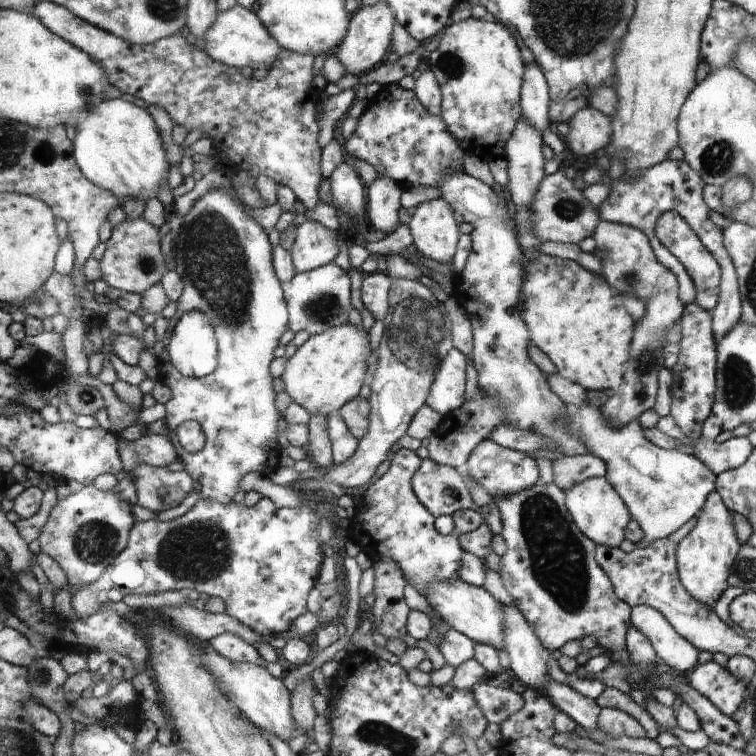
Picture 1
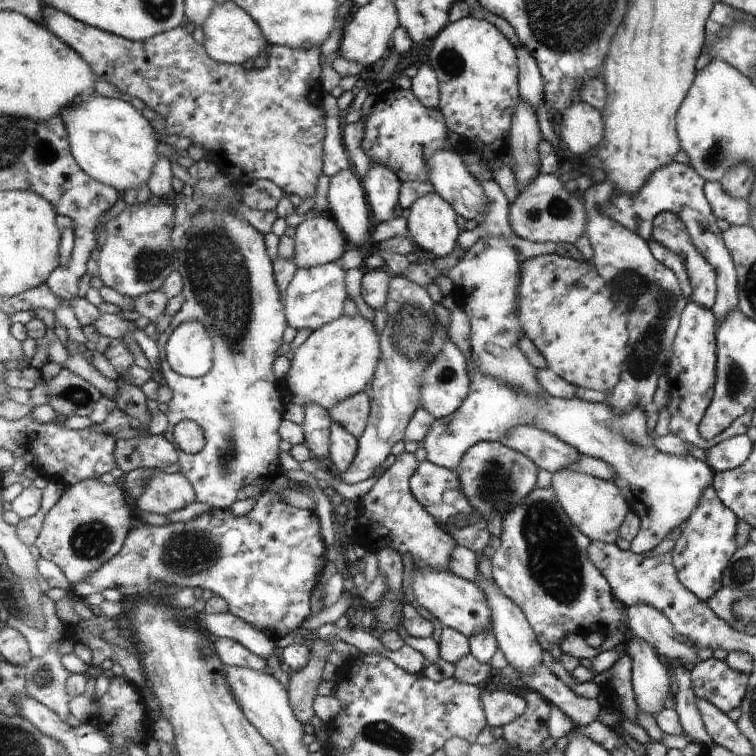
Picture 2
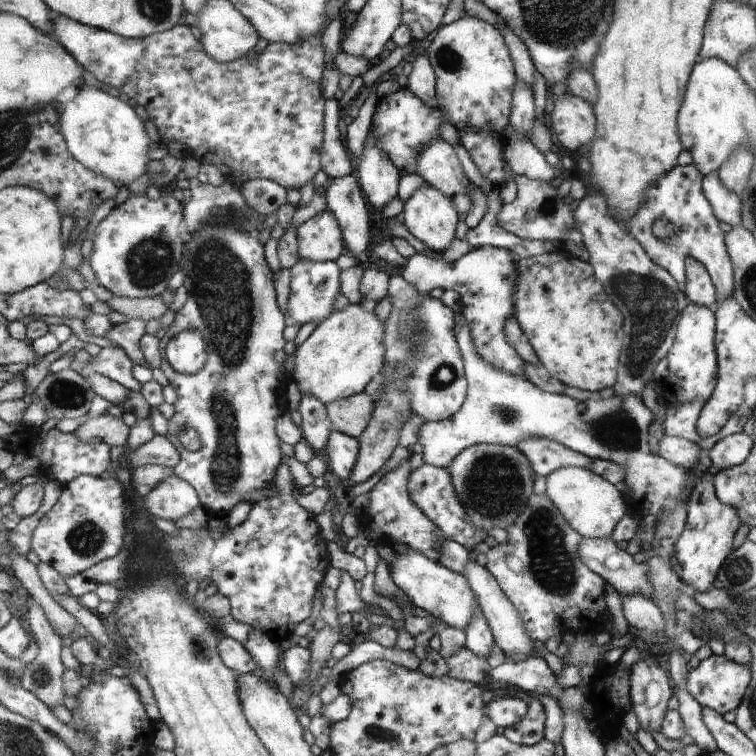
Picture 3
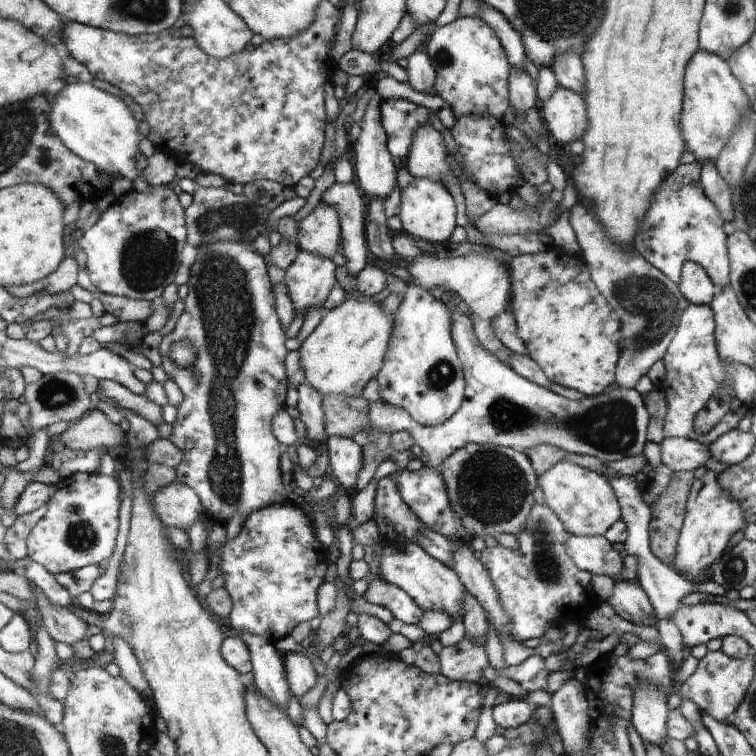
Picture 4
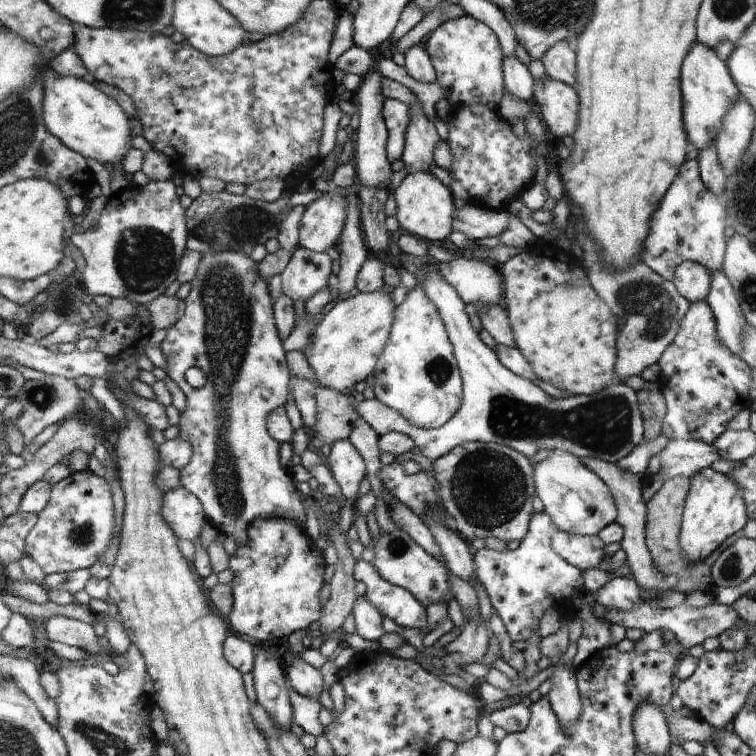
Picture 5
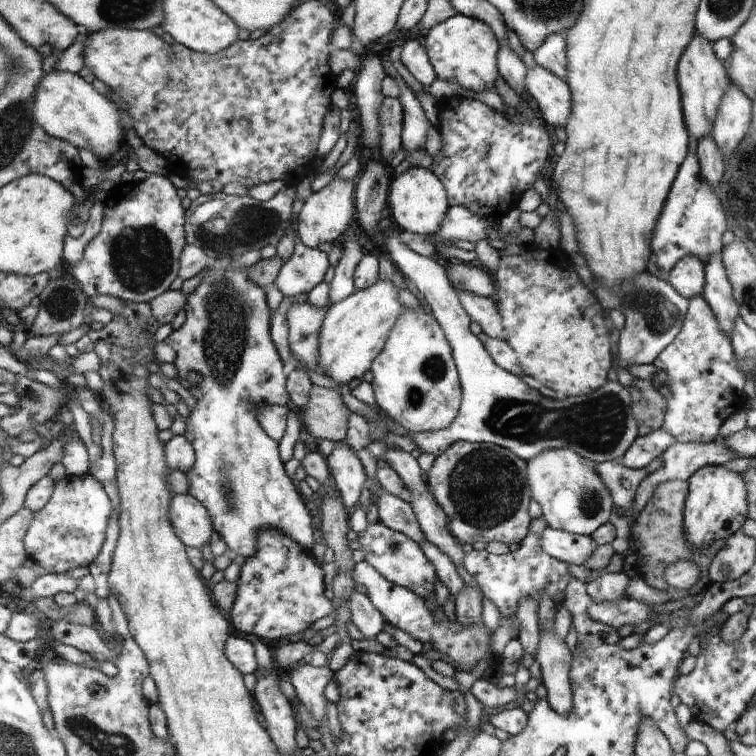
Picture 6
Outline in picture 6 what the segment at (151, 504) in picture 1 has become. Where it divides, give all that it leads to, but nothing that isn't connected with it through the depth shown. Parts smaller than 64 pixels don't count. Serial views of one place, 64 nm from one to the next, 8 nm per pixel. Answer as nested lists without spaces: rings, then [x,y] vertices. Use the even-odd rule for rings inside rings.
[[[190,493],[173,494],[170,518],[174,530],[186,547],[199,548],[211,540],[212,516],[204,504]]]

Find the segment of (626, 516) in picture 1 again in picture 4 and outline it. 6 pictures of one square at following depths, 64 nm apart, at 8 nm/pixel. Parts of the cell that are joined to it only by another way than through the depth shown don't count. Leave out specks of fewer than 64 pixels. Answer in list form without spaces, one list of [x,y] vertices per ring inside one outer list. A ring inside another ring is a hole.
[[[566,458],[552,468],[544,470],[544,474],[537,476],[537,487],[544,495],[544,502],[565,525],[565,529],[572,535],[590,537],[604,537],[606,530],[621,519],[621,505],[616,492],[610,486],[609,479],[597,471],[568,462]]]

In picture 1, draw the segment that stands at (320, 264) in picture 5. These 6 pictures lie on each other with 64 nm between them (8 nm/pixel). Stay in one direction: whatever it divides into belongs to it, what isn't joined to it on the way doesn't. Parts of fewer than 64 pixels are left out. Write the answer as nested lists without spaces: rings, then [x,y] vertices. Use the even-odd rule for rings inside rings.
[[[330,263],[308,272],[296,273],[286,286],[285,301],[289,305],[290,330],[294,334],[306,331],[319,335],[326,329],[348,323],[348,313],[354,307],[350,303],[350,277],[345,263]]]

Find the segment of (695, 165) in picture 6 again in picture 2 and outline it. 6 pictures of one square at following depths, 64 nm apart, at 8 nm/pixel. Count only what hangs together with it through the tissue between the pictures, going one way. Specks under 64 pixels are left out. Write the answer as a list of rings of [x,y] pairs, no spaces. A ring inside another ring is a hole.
[[[669,162],[668,166],[664,166],[662,170],[658,170],[658,174],[654,174],[654,178],[650,178],[648,184],[650,186],[646,186],[646,190],[642,190],[642,194],[622,194],[620,190],[614,190],[614,202],[610,202],[610,206],[606,206],[606,214],[610,214],[610,218],[614,218],[616,222],[622,222],[622,226],[626,226],[628,230],[634,231],[645,239],[652,248],[657,261],[677,274],[682,286],[682,294],[688,298],[693,293],[693,287],[689,282],[688,270],[684,266],[682,257],[673,254],[671,250],[652,237],[652,222],[657,214],[671,212],[676,215],[686,225],[698,250],[716,271],[717,298],[711,310],[716,316],[717,324],[722,324],[731,311],[739,309],[737,267],[725,245],[724,232],[716,225],[717,217],[705,197],[705,179],[688,163]]]

